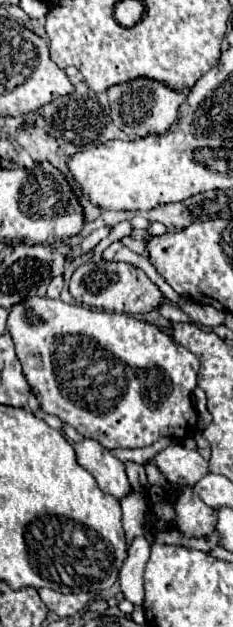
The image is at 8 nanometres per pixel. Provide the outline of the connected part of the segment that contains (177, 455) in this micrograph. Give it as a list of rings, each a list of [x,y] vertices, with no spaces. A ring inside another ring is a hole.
[[[180,444],[164,448],[152,458],[152,462],[168,482],[180,486],[194,486],[204,474],[208,474],[208,462],[196,450],[188,450]]]

